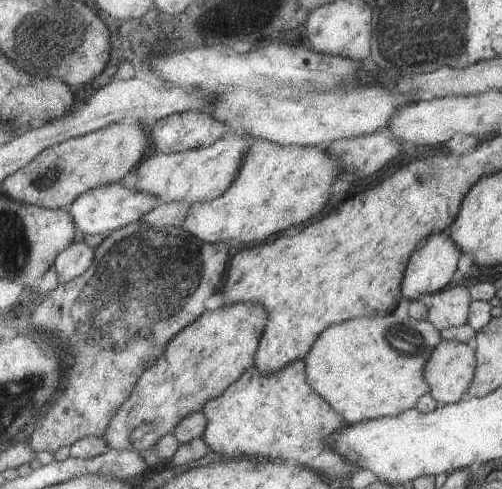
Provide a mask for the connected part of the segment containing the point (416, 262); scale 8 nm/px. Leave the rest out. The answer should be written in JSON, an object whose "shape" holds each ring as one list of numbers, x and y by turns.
{"shape":[[447,229,435,235,431,234,426,240,416,243,401,279,400,299,419,301,420,296,425,294,430,296,432,293,441,290,442,287,445,287,453,279,457,261,462,253,453,245,453,241,449,239,448,233,449,230]]}

